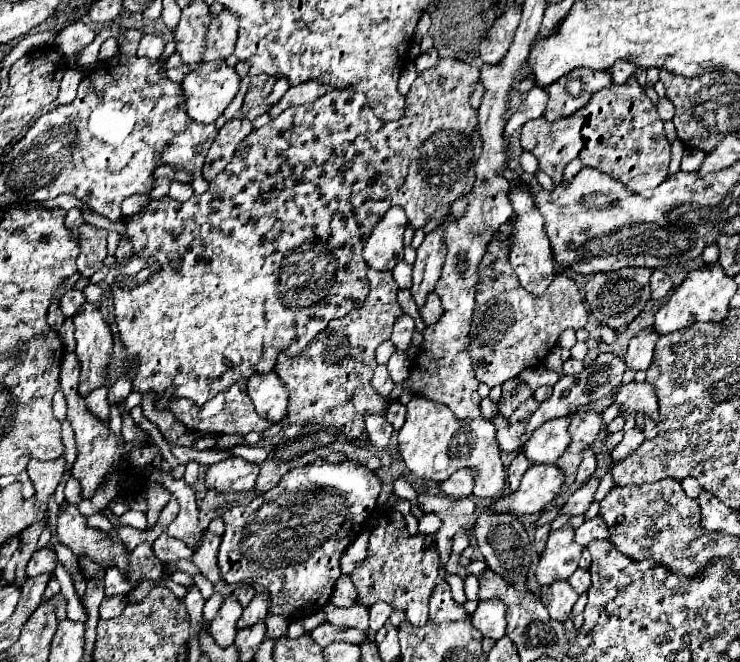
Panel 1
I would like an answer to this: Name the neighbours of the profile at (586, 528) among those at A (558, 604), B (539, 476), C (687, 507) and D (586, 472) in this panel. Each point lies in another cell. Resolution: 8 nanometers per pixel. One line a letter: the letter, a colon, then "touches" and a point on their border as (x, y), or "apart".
A: apart
B: apart
C: touches (605, 524)
D: apart

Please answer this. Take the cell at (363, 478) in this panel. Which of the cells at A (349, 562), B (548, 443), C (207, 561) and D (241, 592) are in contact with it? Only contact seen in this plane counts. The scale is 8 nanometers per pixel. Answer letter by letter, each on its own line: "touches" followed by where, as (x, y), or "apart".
A: touches (345, 549)
B: apart
C: touches (217, 558)
D: touches (247, 581)

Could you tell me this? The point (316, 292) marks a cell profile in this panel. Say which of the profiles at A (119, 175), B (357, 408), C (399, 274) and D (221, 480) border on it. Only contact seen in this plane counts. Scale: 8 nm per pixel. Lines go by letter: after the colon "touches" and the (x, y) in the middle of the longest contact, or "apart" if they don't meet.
A: touches (205, 191)
B: touches (349, 311)
C: apart
D: apart

